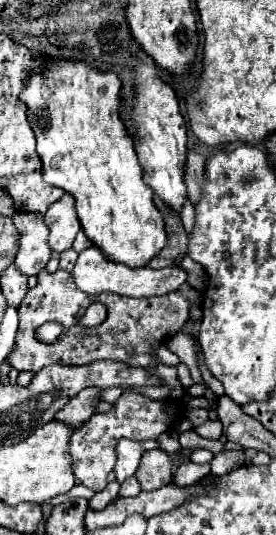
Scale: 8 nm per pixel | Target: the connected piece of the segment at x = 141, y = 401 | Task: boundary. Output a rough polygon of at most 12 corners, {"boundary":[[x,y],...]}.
{"boundary":[[123,391],[69,441],[75,477],[107,487],[119,439],[157,439],[179,405]]}

